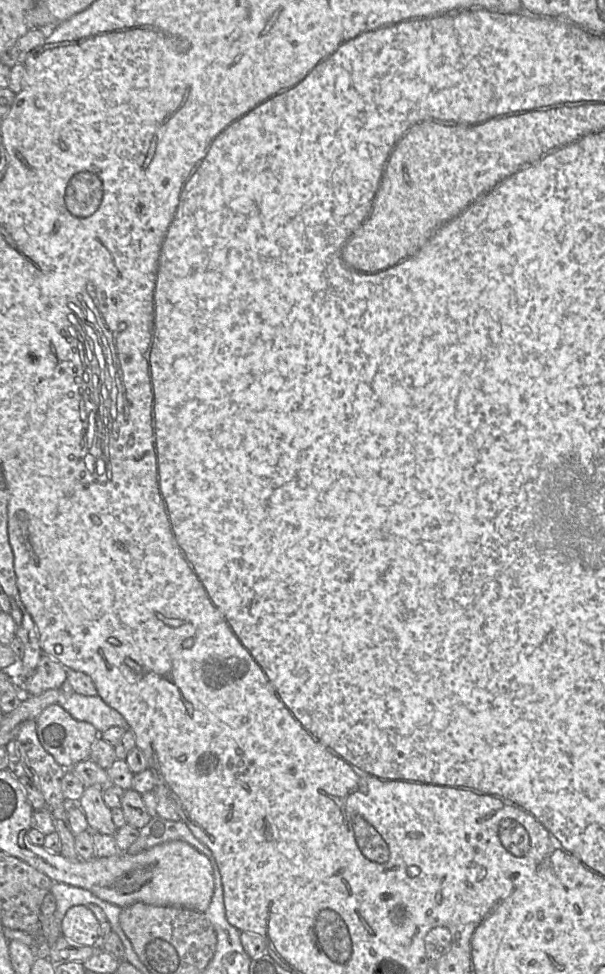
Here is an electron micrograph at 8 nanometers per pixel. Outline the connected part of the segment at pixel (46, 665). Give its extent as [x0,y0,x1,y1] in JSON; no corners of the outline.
[21,654,66,695]

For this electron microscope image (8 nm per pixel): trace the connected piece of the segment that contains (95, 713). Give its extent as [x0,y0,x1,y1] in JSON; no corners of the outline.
[57,690,128,732]

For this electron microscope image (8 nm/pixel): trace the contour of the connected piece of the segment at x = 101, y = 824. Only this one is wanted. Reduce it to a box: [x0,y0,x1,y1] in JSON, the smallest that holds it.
[78,785,117,835]

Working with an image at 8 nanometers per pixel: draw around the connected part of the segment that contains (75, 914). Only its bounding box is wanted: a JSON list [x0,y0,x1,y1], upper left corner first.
[61,905,101,948]

